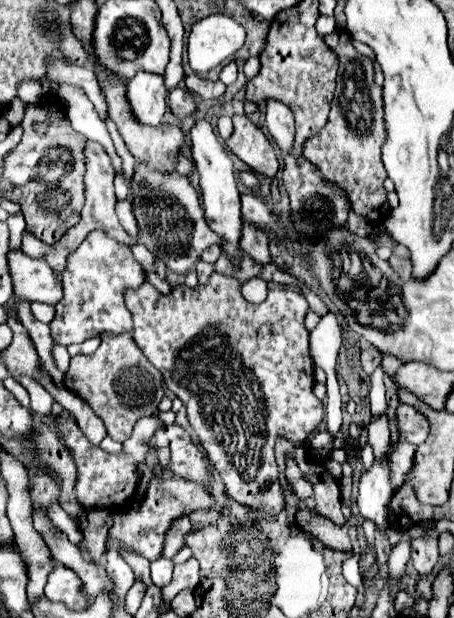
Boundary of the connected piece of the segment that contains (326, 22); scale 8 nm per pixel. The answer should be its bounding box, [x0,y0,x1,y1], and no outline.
[317,16,335,36]

